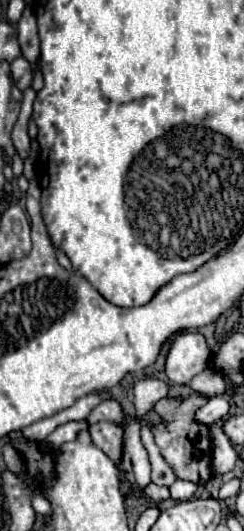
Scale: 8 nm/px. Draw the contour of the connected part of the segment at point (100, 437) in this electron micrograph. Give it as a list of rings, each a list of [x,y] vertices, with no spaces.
[[[96,423],[90,427],[92,443],[102,449],[118,467],[124,459],[124,427],[112,423]]]

